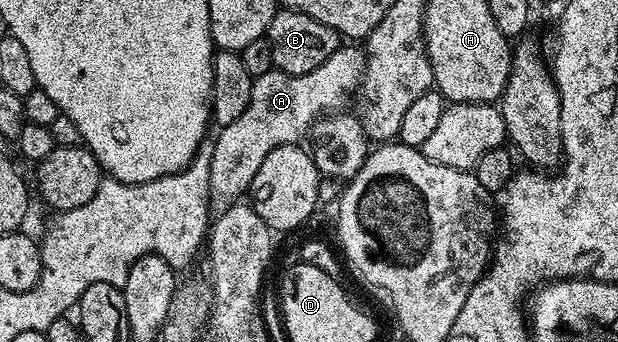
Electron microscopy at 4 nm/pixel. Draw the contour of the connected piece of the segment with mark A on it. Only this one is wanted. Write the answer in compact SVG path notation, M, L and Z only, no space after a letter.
M348 43L336 49L322 67L314 67L306 75L286 75L278 69L266 75L258 75L252 83L250 103L234 123L219 130L212 146L210 161L210 209L213 214L225 213L230 206L237 204L240 197L249 192L262 159L283 145L295 145L309 136L312 124L330 113L339 113L344 105L353 100L360 77L364 74L364 54L355 44Z

